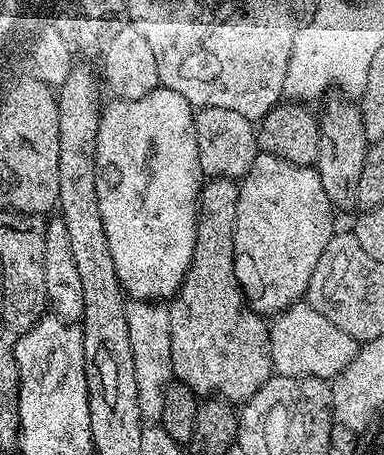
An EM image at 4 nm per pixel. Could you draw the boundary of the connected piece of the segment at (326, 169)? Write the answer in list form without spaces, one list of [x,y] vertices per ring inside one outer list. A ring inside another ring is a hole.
[[[357,105],[330,106],[321,111],[318,131],[320,132],[320,152],[316,169],[320,176],[320,184],[324,184],[324,196],[328,196],[331,207],[335,211],[358,210],[356,195],[360,189],[360,176],[364,169],[364,160],[368,143],[364,136],[364,120],[362,111]]]

